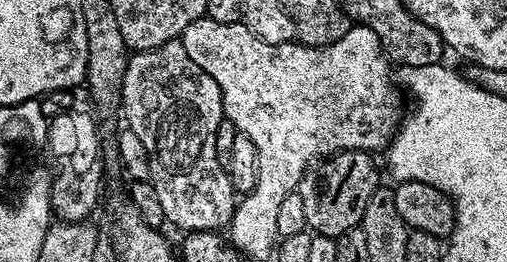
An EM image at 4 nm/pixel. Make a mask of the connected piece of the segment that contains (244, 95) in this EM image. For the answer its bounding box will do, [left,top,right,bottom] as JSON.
[181,17,399,235]

